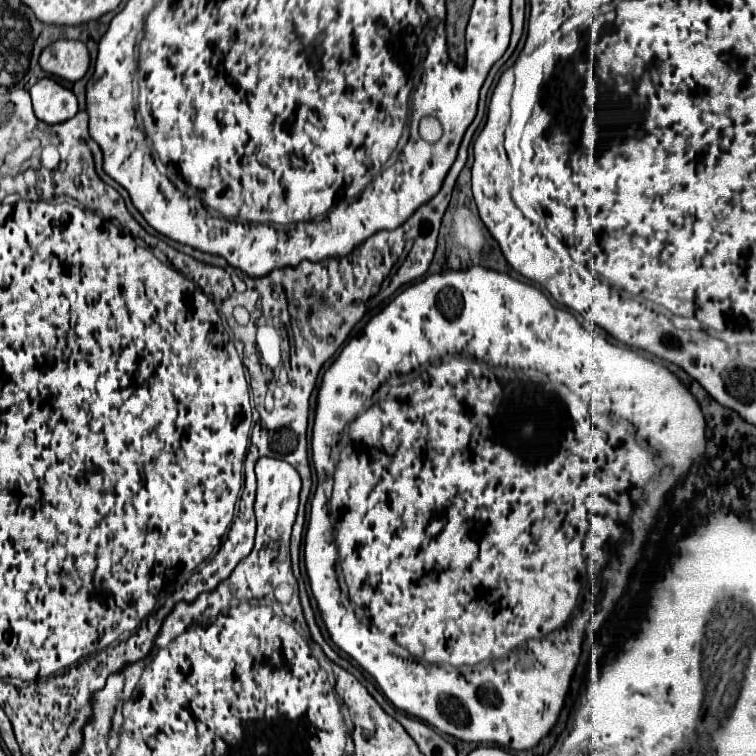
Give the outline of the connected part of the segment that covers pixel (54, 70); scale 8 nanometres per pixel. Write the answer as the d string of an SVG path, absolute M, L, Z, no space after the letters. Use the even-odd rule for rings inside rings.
M59 38L41 52L39 64L49 74L77 82L89 68L89 52L81 40Z

